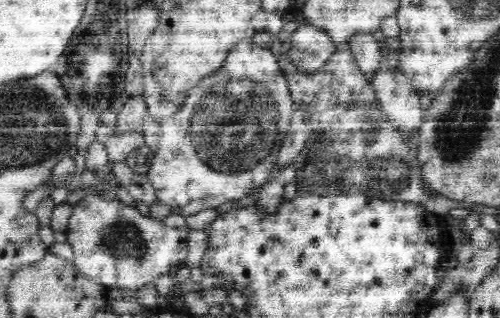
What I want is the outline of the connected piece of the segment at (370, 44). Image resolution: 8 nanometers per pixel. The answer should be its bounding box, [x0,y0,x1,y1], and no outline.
[346,33,387,79]

